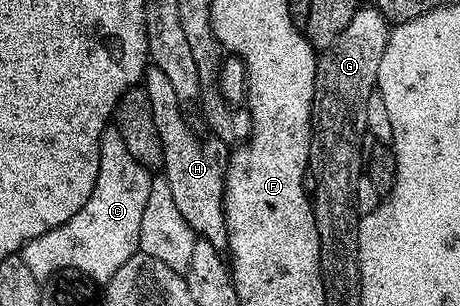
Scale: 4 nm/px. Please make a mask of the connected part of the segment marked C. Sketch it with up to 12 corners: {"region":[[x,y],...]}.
{"region":[[100,138],[98,180],[66,224],[19,255],[42,284],[97,284],[140,249],[149,167]]}

